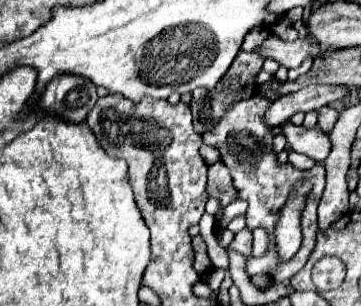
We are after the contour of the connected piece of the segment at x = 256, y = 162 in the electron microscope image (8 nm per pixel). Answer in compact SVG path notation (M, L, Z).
M253 95L245 101L235 103L225 117L221 119L221 123L213 129L203 133L203 143L205 145L213 145L219 149L221 153L221 161L229 167L235 189L239 199L245 199L249 203L247 207L247 229L255 229L255 227L263 227L269 231L269 235L273 237L275 231L275 223L279 219L279 213L283 209L283 205L287 203L293 187L301 181L309 181L312 185L312 191L305 197L305 209L301 213L301 233L303 233L303 243L297 251L297 255L293 255L293 259L289 259L289 263L277 263L277 247L269 247L269 253L265 253L265 257L261 257L259 261L247 261L247 273L253 277L257 273L273 273L275 281L289 281L289 277L293 277L297 271L301 271L301 267L307 263L313 247L315 247L315 235L317 235L317 205L321 201L323 189L325 189L326 171L322 164L315 164L313 168L307 171L299 171L295 169L291 163L279 165L277 163L277 153L273 149L273 129L269 129L269 125L265 123L265 111L269 109L271 101L263 95Z

